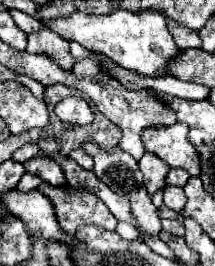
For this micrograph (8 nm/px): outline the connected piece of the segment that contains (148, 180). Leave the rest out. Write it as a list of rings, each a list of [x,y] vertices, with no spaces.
[[[146,152],[142,156],[142,160],[138,162],[140,170],[142,170],[142,176],[144,176],[144,186],[148,190],[148,194],[154,194],[158,188],[164,186],[164,178],[168,174],[168,164],[162,162],[160,158],[156,158],[156,154],[150,154]]]

